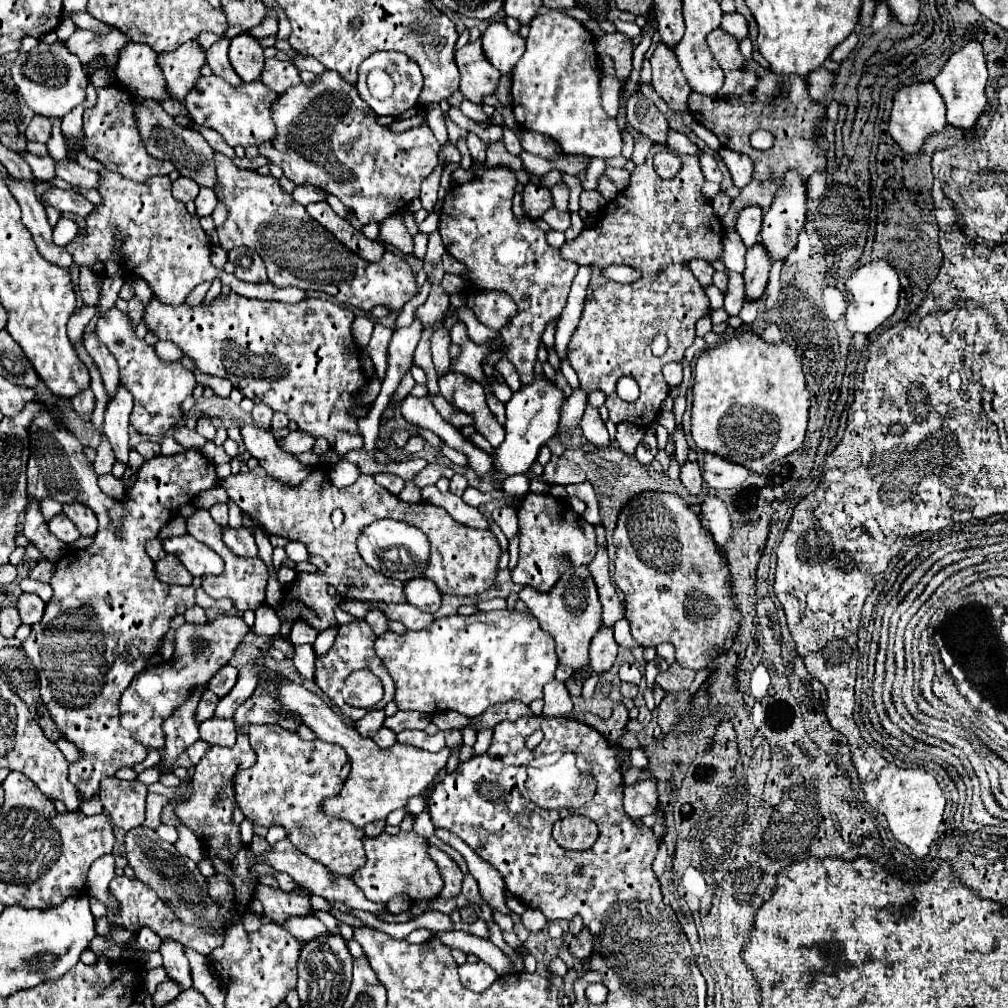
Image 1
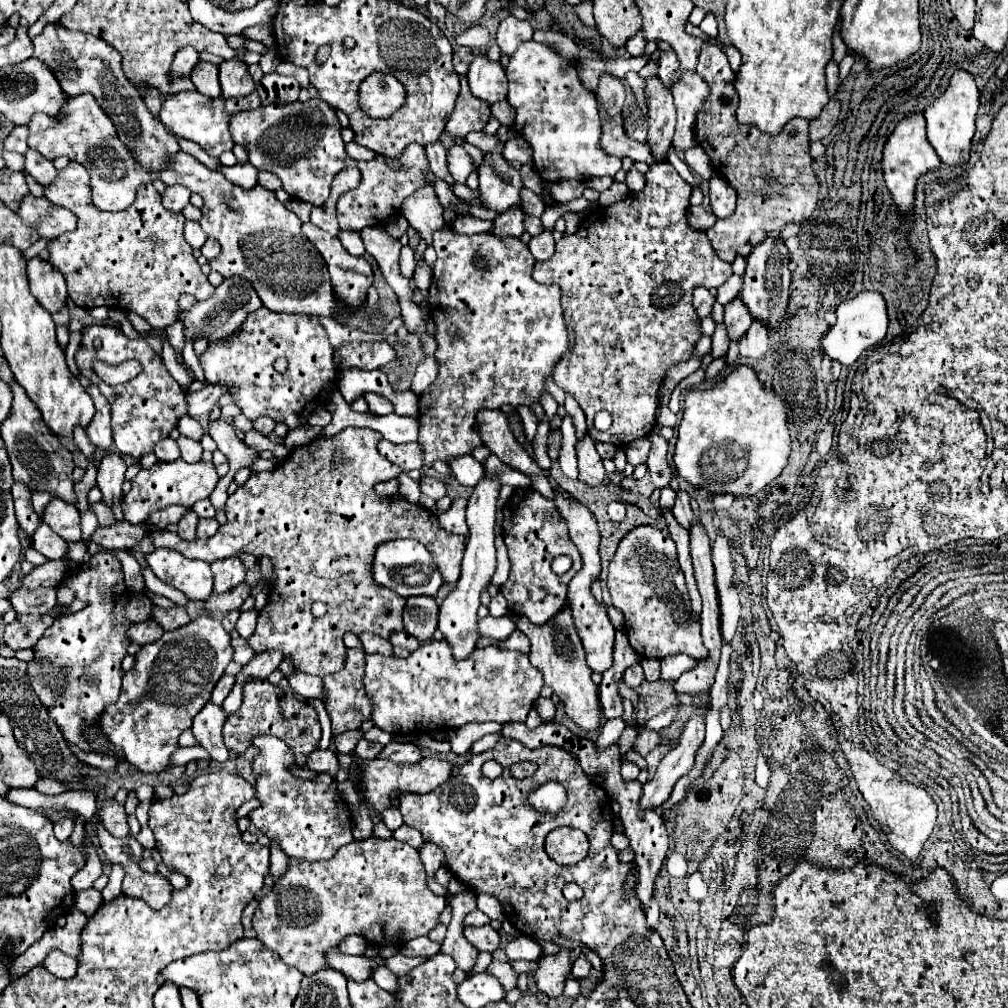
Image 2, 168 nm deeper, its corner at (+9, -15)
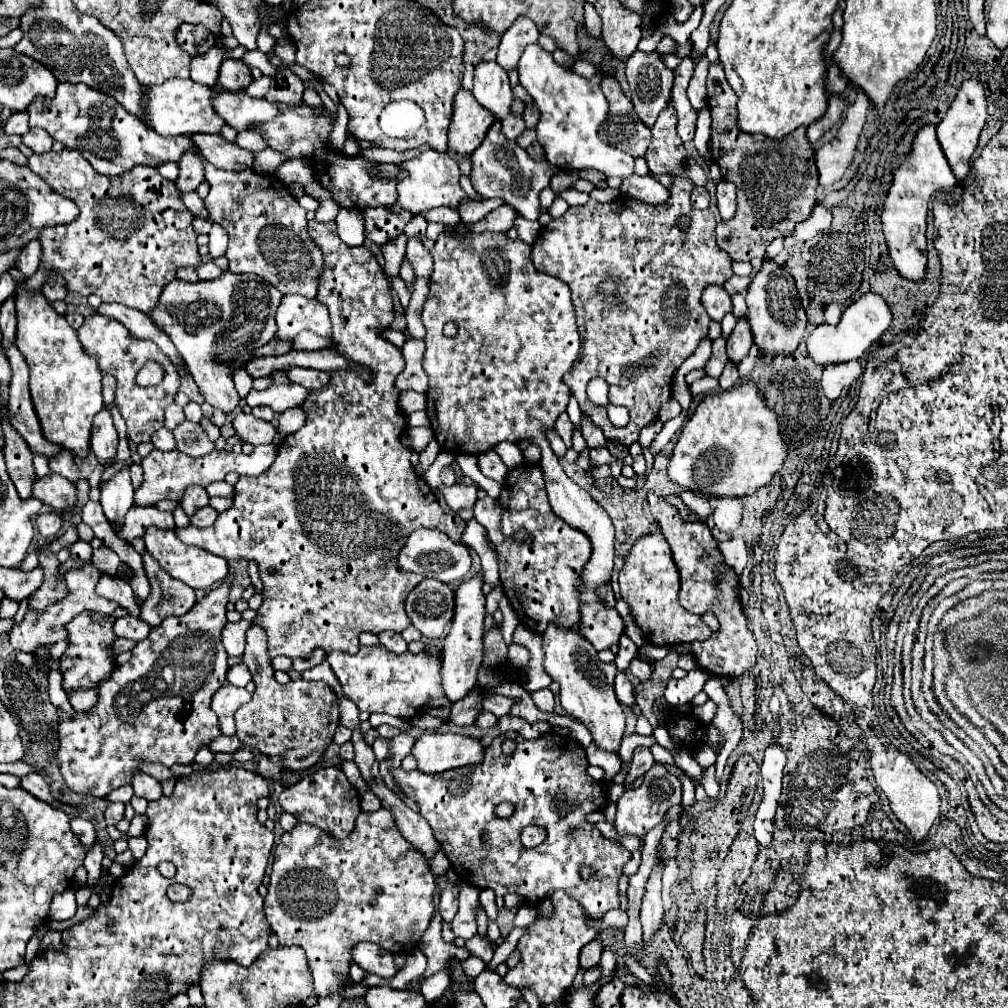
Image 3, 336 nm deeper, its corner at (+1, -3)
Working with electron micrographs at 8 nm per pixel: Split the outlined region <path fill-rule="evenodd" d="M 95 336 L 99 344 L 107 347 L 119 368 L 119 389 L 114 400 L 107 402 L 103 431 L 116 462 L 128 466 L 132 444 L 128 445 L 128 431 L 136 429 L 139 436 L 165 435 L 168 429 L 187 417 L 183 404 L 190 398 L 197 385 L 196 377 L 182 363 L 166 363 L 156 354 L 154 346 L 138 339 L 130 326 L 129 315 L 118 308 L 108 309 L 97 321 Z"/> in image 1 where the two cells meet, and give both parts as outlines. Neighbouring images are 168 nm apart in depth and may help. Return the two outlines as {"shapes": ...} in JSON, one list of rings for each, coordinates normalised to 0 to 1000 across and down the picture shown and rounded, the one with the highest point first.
{"shapes":[[[[117,306],[107,307],[96,320],[94,333],[97,333],[98,341],[106,344],[110,353],[113,353],[118,365],[118,378],[130,390],[130,394],[133,394],[129,426],[135,426],[139,434],[164,432],[167,426],[171,426],[186,414],[182,401],[195,382],[191,369],[184,366],[180,359],[161,358],[153,343],[137,336],[134,327],[129,323],[128,313]]],[[[118,381],[118,386],[114,390],[113,397],[106,399],[102,428],[110,445],[113,447],[115,458],[127,462],[128,449],[131,440],[127,441],[127,428],[129,426],[129,411],[132,406],[130,390]]]]}

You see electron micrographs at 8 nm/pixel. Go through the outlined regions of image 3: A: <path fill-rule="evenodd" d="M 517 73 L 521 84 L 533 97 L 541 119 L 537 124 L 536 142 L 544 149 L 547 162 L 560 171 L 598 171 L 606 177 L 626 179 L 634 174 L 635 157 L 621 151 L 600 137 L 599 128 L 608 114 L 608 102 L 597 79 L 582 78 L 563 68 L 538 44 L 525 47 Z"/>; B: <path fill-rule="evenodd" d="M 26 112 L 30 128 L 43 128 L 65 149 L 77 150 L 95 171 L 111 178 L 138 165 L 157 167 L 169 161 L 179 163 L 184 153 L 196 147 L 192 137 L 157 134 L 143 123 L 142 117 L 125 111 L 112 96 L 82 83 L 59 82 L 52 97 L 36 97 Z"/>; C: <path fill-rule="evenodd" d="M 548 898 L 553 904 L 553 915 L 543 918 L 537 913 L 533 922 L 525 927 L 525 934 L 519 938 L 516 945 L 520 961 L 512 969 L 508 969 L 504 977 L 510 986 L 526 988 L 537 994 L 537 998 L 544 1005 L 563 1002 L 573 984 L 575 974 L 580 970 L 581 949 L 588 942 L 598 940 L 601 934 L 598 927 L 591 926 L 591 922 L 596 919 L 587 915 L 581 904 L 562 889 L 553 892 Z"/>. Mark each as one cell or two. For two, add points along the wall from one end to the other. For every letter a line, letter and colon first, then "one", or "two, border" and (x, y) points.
A: one
B: one
C: one

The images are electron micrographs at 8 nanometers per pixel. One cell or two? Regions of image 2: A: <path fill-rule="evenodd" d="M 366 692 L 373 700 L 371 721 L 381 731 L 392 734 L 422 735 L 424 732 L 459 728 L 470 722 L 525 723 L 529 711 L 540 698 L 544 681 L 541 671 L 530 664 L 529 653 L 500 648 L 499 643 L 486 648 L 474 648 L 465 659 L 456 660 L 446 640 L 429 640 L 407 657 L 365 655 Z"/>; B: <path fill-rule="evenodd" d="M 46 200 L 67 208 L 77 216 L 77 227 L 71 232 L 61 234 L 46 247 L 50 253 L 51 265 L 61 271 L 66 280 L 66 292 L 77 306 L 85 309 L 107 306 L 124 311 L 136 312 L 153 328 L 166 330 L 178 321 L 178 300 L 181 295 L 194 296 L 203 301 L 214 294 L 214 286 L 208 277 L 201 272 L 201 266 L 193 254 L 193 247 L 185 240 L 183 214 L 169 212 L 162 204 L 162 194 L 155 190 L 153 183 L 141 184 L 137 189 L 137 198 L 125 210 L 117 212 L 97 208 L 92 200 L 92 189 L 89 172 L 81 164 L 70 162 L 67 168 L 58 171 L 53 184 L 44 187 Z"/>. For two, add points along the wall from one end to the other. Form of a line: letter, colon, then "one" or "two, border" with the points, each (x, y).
A: one
B: one

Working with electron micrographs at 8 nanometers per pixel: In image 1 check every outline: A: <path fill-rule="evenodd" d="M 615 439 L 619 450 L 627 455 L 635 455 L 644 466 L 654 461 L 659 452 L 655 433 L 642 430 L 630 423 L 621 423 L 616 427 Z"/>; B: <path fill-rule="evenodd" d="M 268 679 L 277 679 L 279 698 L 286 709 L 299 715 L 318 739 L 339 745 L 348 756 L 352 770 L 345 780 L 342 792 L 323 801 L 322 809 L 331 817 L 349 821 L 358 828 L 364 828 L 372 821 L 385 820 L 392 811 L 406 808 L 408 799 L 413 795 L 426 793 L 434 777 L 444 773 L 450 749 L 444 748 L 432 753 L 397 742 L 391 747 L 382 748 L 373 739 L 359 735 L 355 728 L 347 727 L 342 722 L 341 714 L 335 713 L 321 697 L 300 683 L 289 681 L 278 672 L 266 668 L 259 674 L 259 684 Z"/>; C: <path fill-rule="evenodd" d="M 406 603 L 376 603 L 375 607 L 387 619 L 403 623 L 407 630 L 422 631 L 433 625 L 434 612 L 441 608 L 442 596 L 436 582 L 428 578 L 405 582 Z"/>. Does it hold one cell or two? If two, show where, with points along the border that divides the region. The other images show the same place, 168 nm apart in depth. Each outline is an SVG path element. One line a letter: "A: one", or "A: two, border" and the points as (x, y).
A: two, border (646, 431), (635, 447), (633, 454)
B: one
C: two, border (406, 602), (420, 608), (433, 614)

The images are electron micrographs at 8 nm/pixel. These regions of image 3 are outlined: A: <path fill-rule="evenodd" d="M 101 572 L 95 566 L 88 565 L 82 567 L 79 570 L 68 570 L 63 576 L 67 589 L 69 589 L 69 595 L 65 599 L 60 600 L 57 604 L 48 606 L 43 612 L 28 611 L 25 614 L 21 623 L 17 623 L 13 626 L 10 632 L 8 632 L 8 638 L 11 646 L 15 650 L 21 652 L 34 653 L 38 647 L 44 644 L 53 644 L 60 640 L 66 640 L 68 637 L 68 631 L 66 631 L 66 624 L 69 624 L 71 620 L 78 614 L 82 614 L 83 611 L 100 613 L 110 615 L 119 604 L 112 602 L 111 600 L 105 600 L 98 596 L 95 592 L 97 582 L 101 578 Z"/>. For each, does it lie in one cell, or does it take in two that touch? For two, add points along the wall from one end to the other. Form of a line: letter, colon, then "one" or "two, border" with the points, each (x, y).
A: one

